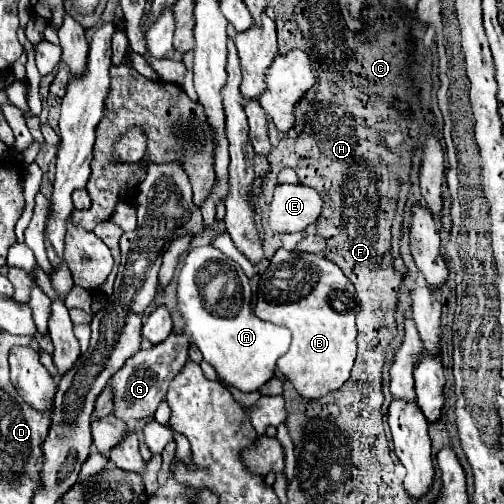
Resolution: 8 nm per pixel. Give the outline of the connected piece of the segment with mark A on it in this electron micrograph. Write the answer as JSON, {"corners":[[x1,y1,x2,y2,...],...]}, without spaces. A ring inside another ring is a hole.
{"corners":[[214,247,192,249,178,277,176,297,186,321,184,331,194,337,194,345,214,367,224,387,250,393,274,377,276,361,288,351,290,333,254,315,250,283,238,263]]}

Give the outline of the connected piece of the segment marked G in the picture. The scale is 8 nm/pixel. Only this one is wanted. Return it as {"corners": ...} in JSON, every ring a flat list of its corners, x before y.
{"corners":[[172,331,164,343,152,345,150,349,140,349,136,357,130,357,124,363,124,367,110,379,114,417,128,423,152,417,160,401,166,397,170,381,176,377,176,373,180,373,180,369,188,361,188,347,190,347,190,337,184,331,180,333]]}

